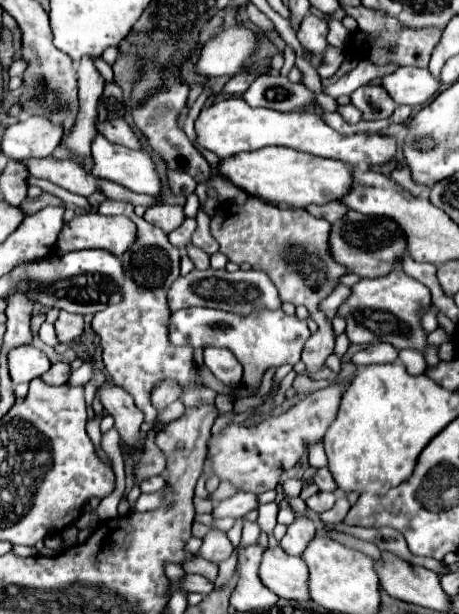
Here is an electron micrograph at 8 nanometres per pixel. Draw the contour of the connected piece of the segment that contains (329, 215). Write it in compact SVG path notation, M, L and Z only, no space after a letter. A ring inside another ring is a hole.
M332 201L332 203L326 203L326 205L308 205L306 211L308 211L310 215L314 215L314 217L322 217L322 219L334 223L334 221L338 221L342 215L346 215L348 209L342 207L338 201Z

